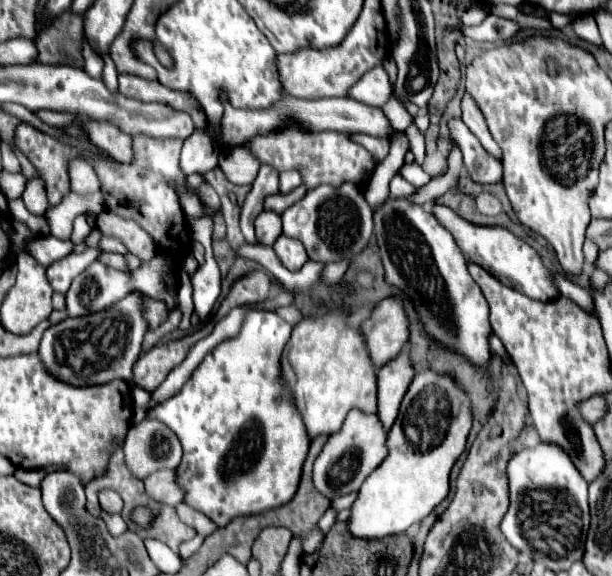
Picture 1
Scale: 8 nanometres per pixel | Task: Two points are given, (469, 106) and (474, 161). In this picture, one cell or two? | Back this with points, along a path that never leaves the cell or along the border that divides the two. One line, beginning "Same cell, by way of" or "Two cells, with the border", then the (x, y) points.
Two cells, with the border (461, 118), (470, 129), (470, 132), (476, 135), (482, 148), (485, 148), (486, 152), (490, 153), (490, 156), (501, 159)

